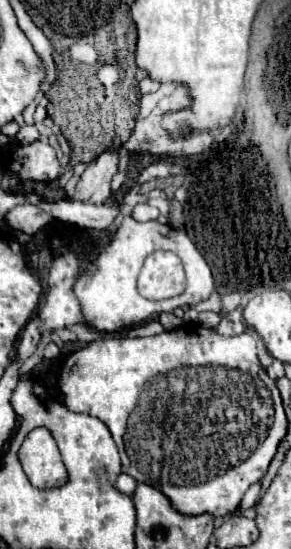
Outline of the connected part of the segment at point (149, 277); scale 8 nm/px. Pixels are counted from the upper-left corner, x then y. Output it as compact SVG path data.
M154 251L142 265L138 291L146 299L170 299L184 291L184 283L186 275L180 257L172 251Z

